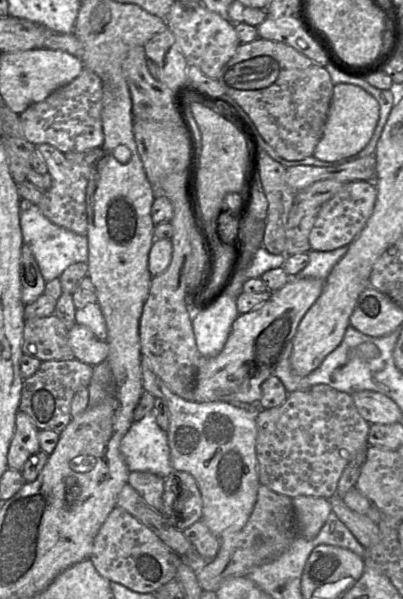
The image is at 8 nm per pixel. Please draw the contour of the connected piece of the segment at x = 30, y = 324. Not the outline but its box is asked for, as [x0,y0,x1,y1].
[22,314,72,361]

